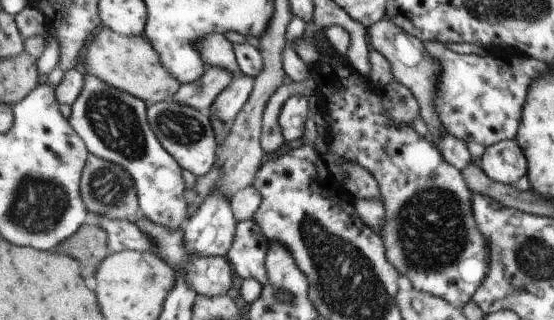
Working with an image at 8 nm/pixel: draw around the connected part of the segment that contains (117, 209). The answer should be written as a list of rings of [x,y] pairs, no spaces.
[[[89,154],[85,166],[86,180],[81,180],[82,192],[86,192],[85,210],[99,216],[108,216],[112,220],[128,220],[136,223],[136,218],[140,215],[139,203],[134,182],[128,176],[128,172],[118,164],[102,160],[92,154]]]

